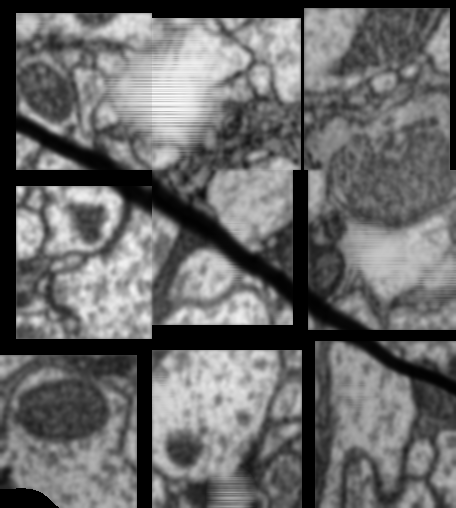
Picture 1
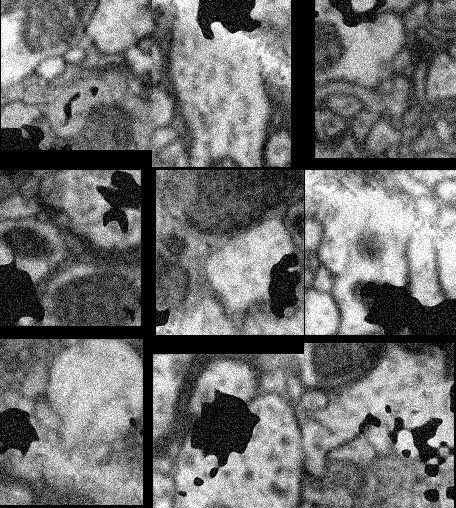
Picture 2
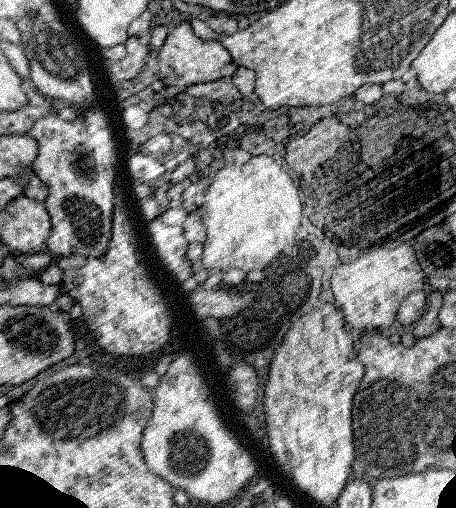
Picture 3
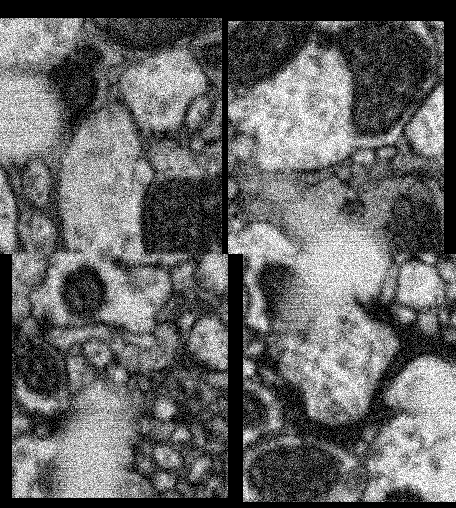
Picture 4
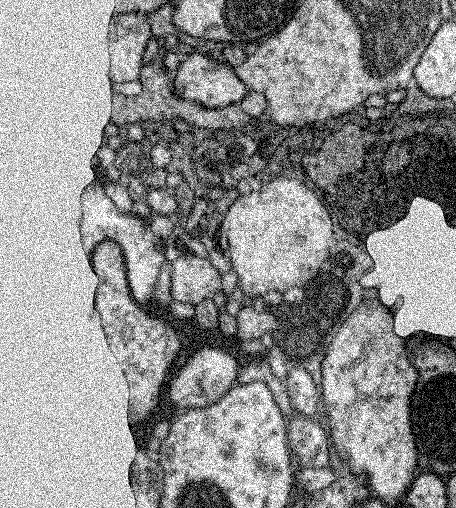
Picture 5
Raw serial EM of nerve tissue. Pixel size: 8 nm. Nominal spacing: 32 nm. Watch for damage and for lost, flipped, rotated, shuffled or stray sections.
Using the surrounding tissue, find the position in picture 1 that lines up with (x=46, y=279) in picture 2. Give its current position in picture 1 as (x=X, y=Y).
(x=16, y=378)

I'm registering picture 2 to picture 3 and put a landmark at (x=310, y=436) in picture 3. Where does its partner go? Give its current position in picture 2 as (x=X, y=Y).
(x=220, y=95)

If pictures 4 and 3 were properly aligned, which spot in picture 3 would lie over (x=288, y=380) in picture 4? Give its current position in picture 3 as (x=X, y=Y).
(x=87, y=307)

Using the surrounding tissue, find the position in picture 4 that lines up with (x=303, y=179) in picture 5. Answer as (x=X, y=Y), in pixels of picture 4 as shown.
(x=283, y=225)

